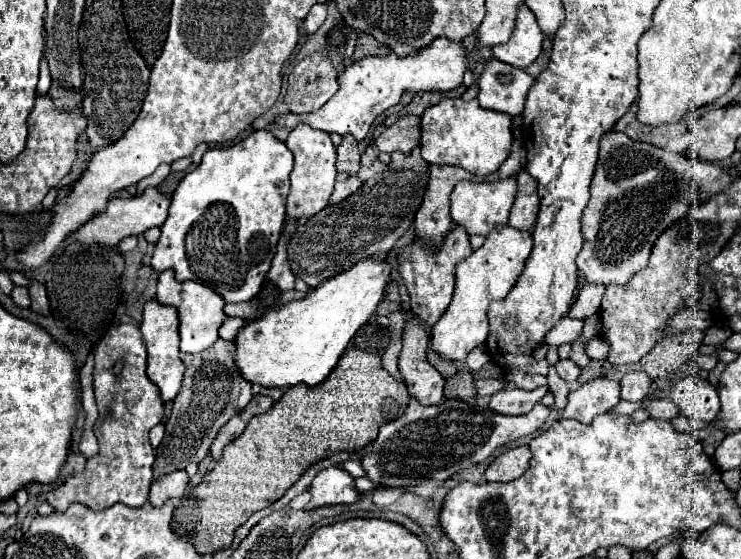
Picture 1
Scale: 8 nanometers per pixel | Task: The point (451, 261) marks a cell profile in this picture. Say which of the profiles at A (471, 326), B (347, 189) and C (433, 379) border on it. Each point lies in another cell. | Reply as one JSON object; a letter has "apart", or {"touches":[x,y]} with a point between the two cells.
{"A":{"touches":[454,287]},"B":"apart","C":{"touches":[421,322]}}

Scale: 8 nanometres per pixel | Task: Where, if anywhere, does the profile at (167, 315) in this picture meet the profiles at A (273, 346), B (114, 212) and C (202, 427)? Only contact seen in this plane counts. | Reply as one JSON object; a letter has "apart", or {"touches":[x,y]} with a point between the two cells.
{"A":"apart","B":"apart","C":{"touches":[182,376]}}

